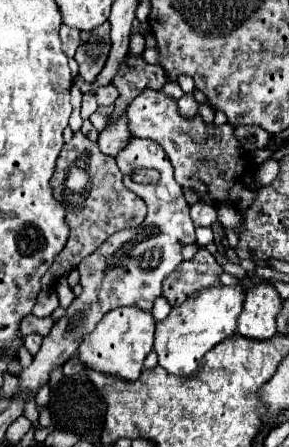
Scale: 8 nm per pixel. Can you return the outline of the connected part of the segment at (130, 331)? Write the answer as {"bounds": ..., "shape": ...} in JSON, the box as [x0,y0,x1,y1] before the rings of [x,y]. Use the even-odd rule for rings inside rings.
{"bounds":[79,307,155,379],"shape":[[[117,307],[115,311],[109,311],[95,331],[83,339],[79,347],[79,359],[85,363],[85,367],[103,371],[107,375],[119,375],[125,379],[137,379],[145,357],[153,349],[153,333],[155,333],[155,317],[151,311],[139,309],[139,307]]]}

